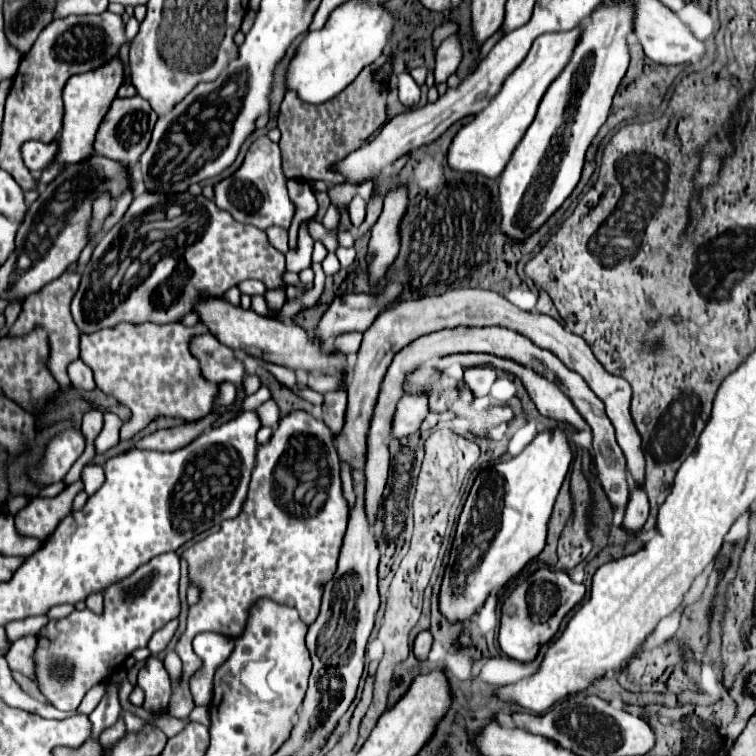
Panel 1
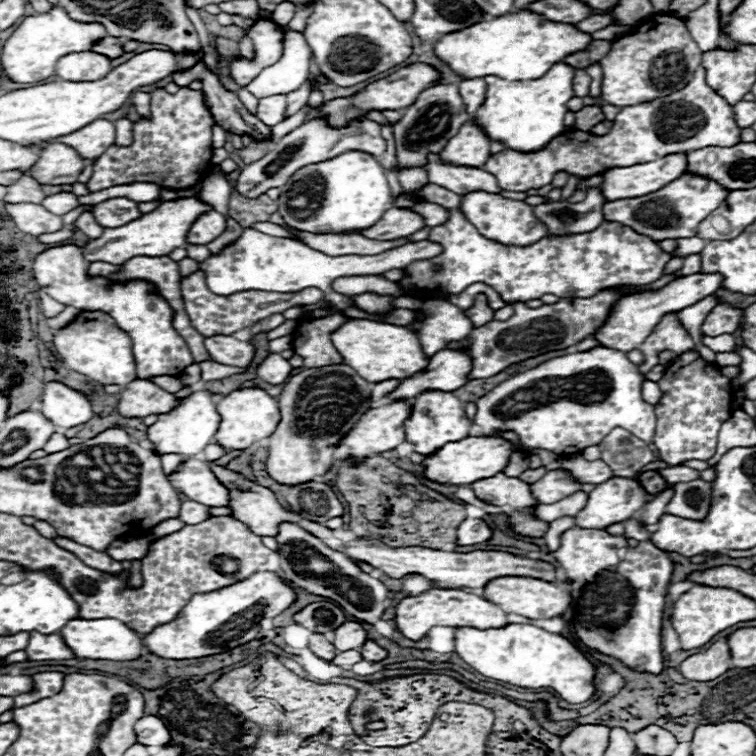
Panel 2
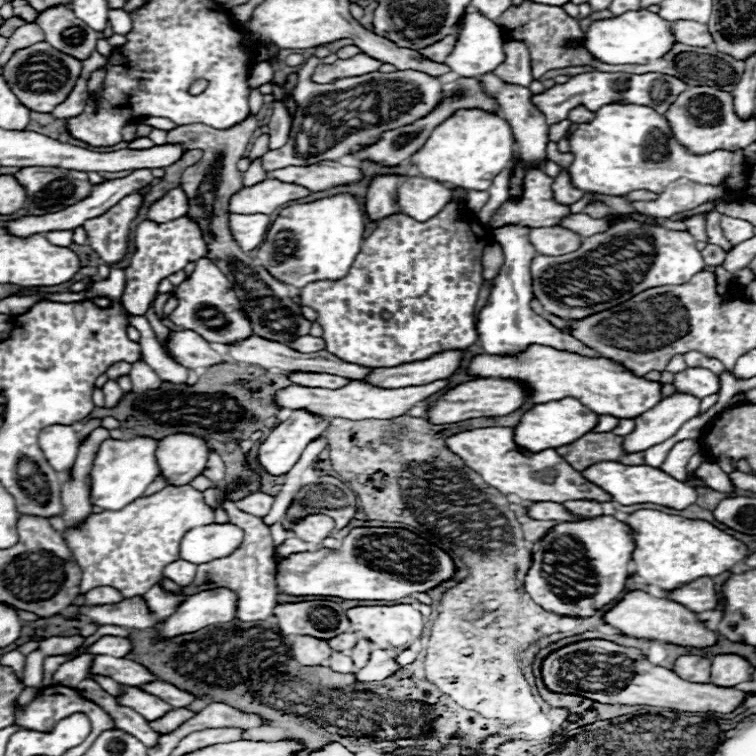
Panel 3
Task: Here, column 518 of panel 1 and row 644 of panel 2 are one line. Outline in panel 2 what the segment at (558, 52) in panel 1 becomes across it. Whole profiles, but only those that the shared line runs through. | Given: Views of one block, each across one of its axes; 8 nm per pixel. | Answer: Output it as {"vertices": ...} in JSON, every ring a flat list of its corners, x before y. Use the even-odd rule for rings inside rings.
{"vertices":[[76,618,76,620,68,622,64,626,64,630,60,630,58,634,62,636,64,644,74,652,76,658,122,662,122,660,134,660,134,658,144,654,142,638,134,630,130,630,128,626,124,626,122,622,118,622,114,618,100,618,100,620]]}

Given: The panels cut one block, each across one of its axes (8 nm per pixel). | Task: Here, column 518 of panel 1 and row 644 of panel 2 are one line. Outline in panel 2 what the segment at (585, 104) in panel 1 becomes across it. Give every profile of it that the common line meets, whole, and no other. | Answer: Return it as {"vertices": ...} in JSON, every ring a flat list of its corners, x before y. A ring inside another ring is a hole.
{"vertices":[[256,572,250,578,208,594,196,594,180,614,166,626,144,634,144,648,160,658,190,660,228,652,256,638,262,618,274,618,296,600,288,582,274,572]]}

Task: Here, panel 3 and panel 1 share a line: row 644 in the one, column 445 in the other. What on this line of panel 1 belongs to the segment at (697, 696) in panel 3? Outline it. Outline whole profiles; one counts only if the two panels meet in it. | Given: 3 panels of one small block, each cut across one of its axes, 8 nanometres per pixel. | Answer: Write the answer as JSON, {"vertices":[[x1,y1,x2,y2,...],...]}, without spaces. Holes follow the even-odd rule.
{"vertices":[[562,428,538,434,518,456,478,470,474,486,458,518,448,566,440,586,440,614,448,622,470,620,486,598,504,588,546,546,554,500,572,462,572,450]]}

